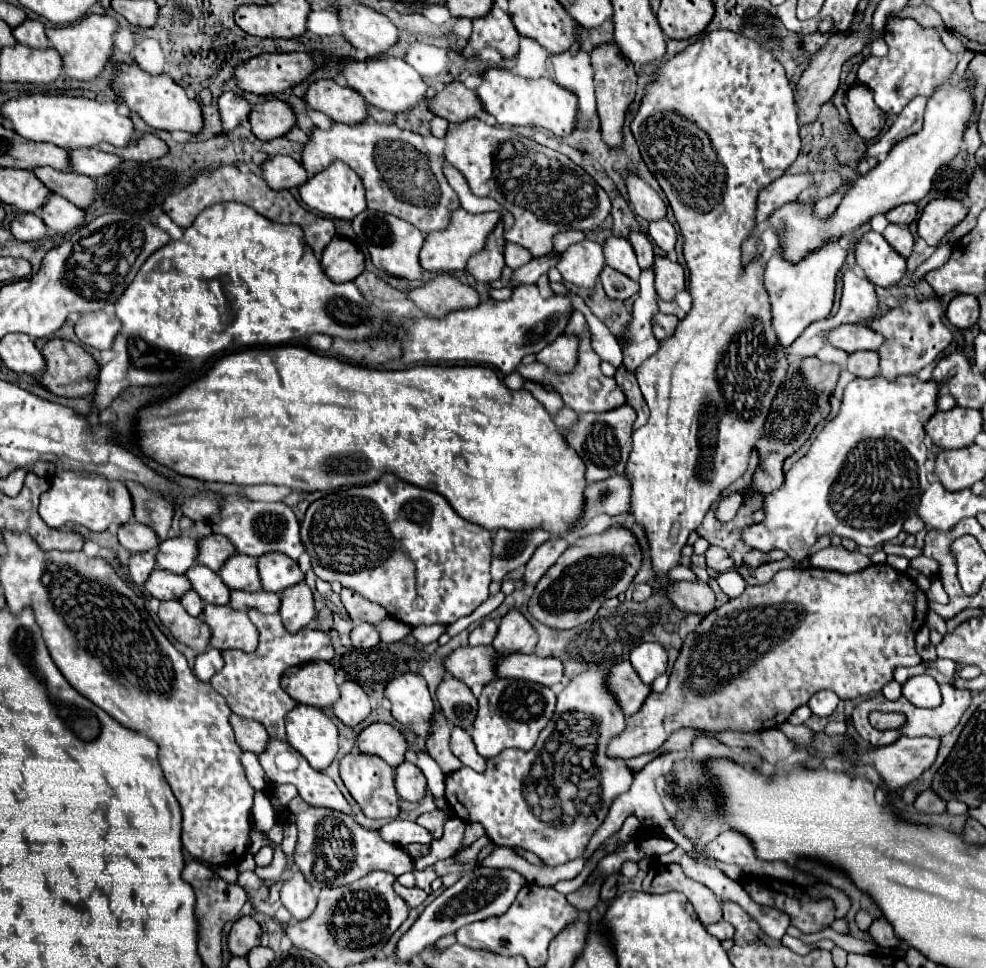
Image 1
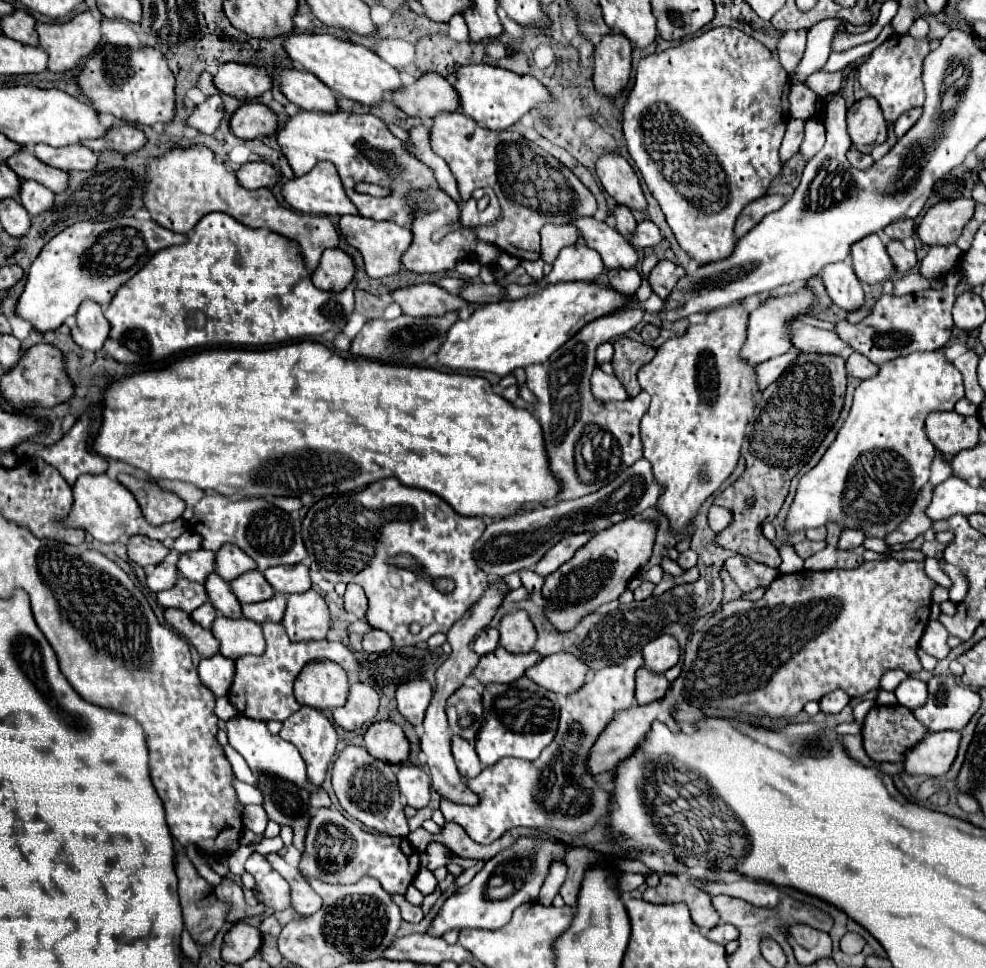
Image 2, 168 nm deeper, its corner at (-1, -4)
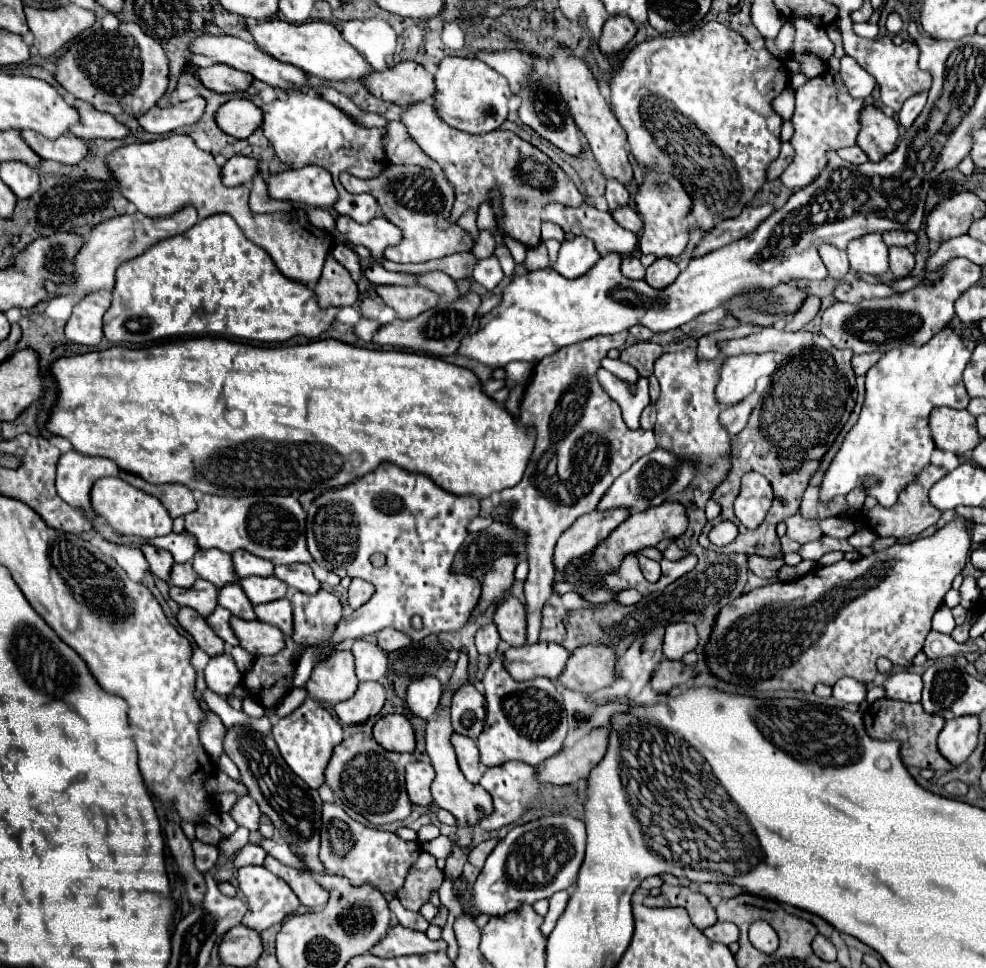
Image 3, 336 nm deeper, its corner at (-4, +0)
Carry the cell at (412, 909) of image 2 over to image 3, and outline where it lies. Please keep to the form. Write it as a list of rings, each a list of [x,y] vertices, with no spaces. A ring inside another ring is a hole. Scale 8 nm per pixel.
[[[392,899],[390,901],[390,911],[398,917],[400,925],[408,927],[408,929],[414,929],[414,931],[426,931],[428,929],[428,921],[422,917],[422,913],[414,913],[414,911],[408,911],[400,905],[398,899]]]

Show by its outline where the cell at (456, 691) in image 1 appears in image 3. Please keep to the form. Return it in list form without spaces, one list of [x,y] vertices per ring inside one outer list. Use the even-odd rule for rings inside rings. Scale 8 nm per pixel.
[[[472,683],[462,685],[454,693],[450,711],[452,729],[456,733],[466,735],[470,739],[476,739],[482,733],[486,719],[486,699]]]

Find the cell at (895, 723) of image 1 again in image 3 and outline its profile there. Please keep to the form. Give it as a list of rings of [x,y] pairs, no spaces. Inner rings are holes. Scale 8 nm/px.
[[[880,699],[868,707],[864,713],[866,731],[876,739],[896,739],[902,743],[902,761],[904,765],[914,765],[920,769],[934,769],[934,771],[950,771],[954,769],[948,759],[944,759],[938,751],[936,739],[940,729],[944,727],[944,719],[936,715],[928,715],[922,709],[922,703],[902,703],[892,699]]]

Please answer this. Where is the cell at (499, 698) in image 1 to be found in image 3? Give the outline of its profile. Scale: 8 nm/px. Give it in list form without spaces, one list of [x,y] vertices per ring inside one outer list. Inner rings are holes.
[[[498,651],[484,671],[482,683],[486,697],[486,725],[478,737],[478,749],[480,761],[486,767],[496,767],[506,761],[522,761],[526,765],[538,767],[542,761],[562,749],[568,733],[568,719],[562,697],[550,679],[512,679],[504,667],[504,653]]]

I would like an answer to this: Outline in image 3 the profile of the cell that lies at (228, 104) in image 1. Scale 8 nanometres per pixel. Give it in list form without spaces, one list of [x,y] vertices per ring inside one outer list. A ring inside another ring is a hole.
[[[194,97],[190,101],[182,101],[178,105],[168,107],[152,107],[148,113],[138,117],[138,125],[154,135],[170,133],[178,127],[186,127],[196,123],[204,113],[206,101],[202,97]]]

